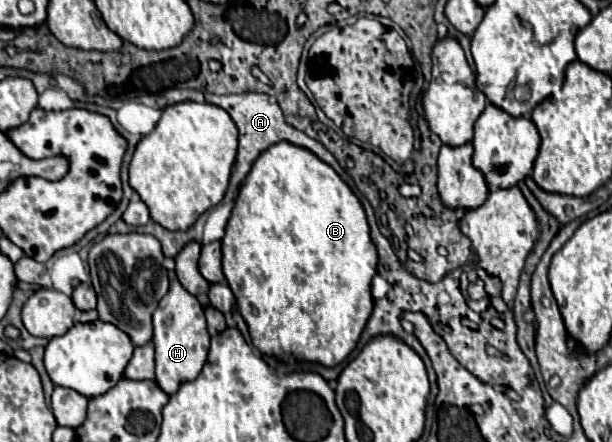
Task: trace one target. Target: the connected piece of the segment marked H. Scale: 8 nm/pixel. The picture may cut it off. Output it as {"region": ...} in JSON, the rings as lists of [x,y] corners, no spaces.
{"region":[[[178,278],[170,280],[170,290],[154,312],[152,342],[156,346],[156,382],[166,394],[174,394],[180,388],[180,382],[194,380],[206,364],[210,336],[206,330],[204,310],[200,302],[178,282]]]}

